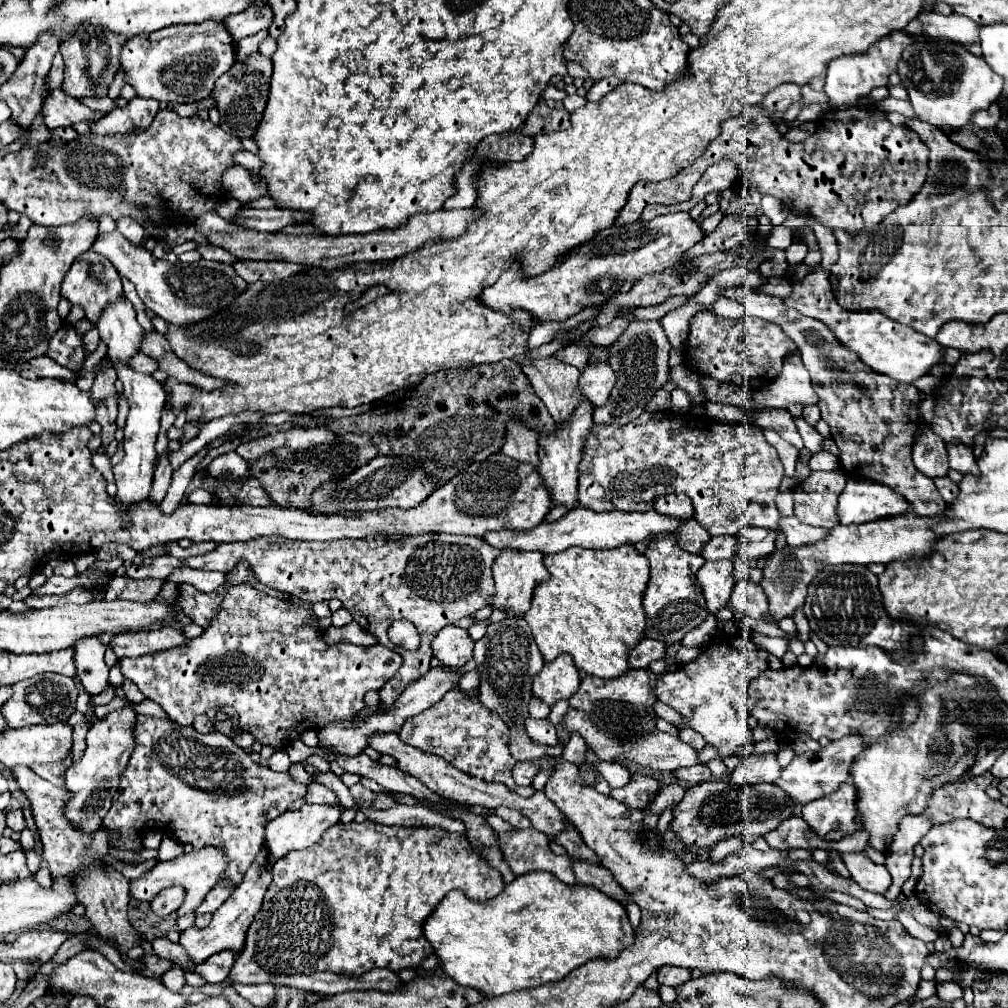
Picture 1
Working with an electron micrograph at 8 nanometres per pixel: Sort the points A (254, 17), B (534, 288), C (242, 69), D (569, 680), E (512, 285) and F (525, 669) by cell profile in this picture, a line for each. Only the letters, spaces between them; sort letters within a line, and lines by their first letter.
A
B E
C
D
F

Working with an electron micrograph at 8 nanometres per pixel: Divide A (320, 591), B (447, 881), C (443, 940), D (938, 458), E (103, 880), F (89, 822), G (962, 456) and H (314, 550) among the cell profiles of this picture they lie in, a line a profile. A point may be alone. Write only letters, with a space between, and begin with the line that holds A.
A H
B
C
D
E
F
G

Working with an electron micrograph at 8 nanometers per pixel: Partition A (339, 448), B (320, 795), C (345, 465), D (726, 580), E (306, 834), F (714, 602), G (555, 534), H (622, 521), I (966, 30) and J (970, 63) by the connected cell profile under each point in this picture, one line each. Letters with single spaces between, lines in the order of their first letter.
A C
B
D F
E
G H
I
J

